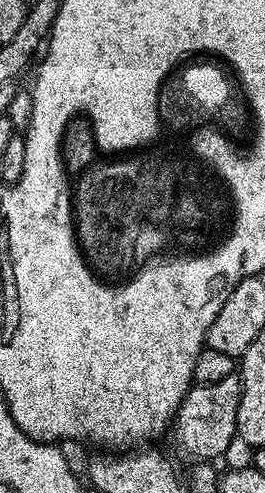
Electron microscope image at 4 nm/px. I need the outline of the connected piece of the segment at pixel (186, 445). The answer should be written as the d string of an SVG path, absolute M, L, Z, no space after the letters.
M238 375L221 378L221 382L195 384L187 391L173 421L175 444L195 462L215 462L229 450L229 442L237 435L237 406L241 402Z

